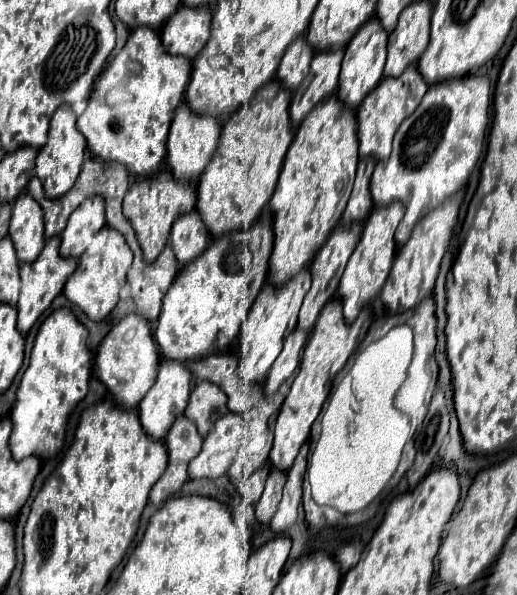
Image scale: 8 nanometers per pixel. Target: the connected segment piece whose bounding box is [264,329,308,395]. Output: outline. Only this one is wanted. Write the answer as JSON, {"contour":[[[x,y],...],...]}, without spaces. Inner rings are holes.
{"contour":[[[294,329],[286,339],[284,339],[284,347],[282,347],[282,353],[278,355],[278,359],[274,361],[270,373],[268,373],[268,379],[266,379],[266,385],[264,385],[264,391],[270,395],[274,393],[298,367],[300,363],[300,353],[302,353],[302,347],[308,339],[308,333],[302,331],[302,329]]]}

